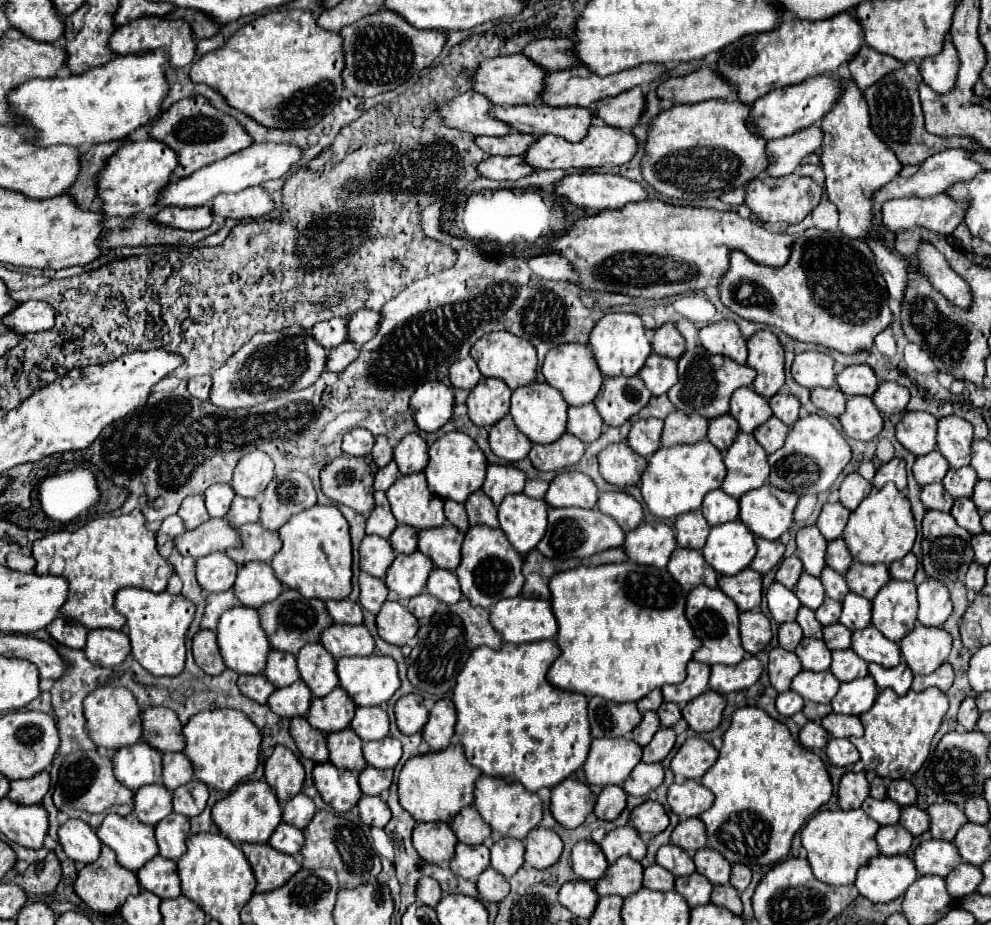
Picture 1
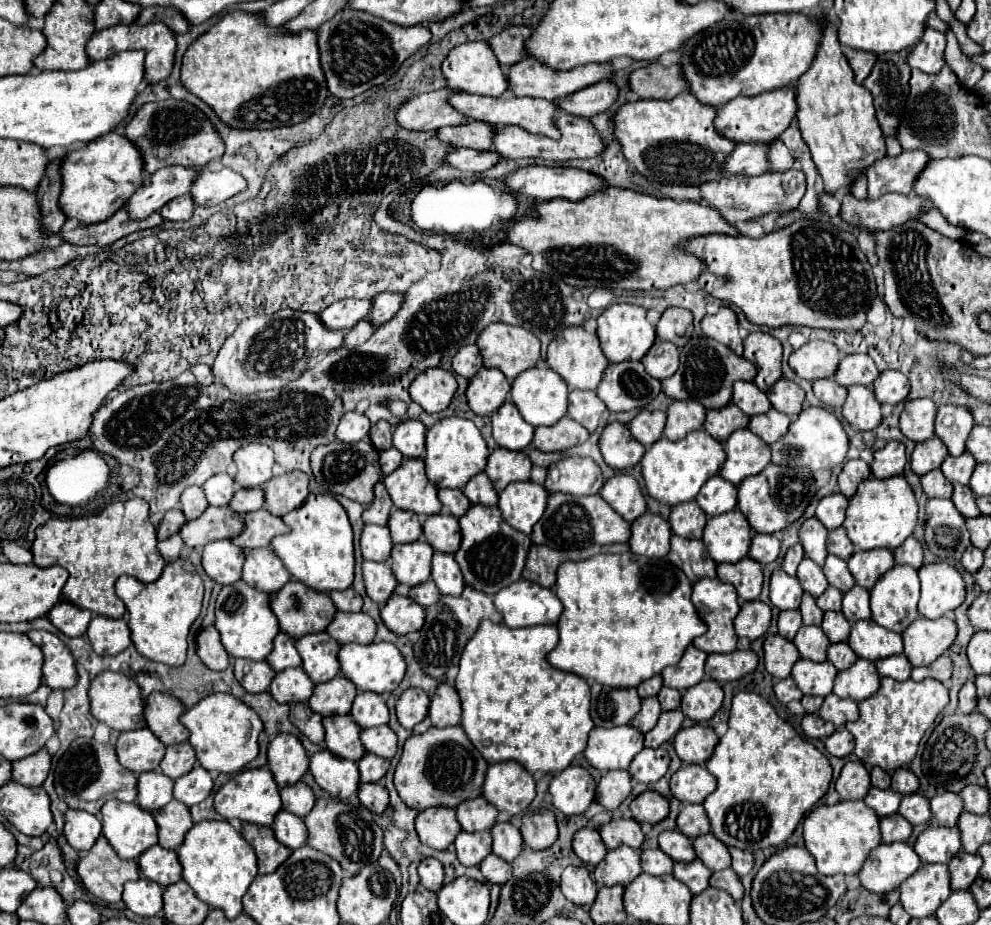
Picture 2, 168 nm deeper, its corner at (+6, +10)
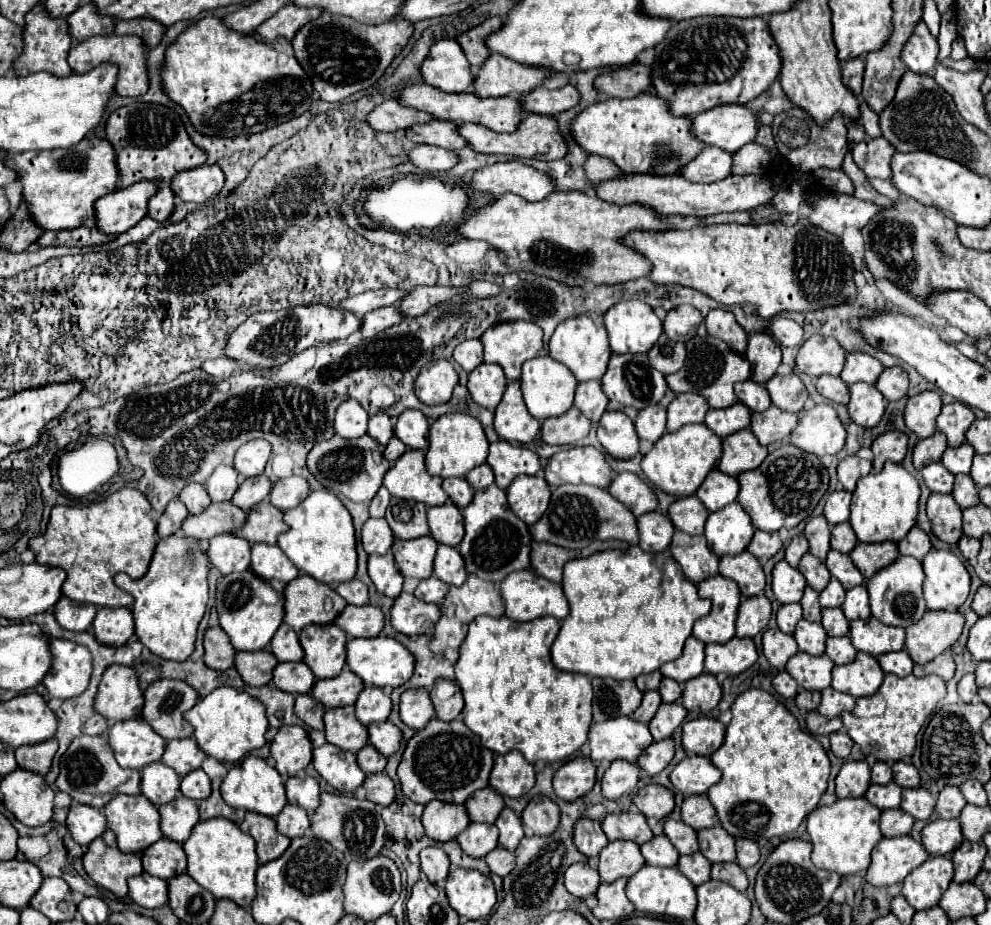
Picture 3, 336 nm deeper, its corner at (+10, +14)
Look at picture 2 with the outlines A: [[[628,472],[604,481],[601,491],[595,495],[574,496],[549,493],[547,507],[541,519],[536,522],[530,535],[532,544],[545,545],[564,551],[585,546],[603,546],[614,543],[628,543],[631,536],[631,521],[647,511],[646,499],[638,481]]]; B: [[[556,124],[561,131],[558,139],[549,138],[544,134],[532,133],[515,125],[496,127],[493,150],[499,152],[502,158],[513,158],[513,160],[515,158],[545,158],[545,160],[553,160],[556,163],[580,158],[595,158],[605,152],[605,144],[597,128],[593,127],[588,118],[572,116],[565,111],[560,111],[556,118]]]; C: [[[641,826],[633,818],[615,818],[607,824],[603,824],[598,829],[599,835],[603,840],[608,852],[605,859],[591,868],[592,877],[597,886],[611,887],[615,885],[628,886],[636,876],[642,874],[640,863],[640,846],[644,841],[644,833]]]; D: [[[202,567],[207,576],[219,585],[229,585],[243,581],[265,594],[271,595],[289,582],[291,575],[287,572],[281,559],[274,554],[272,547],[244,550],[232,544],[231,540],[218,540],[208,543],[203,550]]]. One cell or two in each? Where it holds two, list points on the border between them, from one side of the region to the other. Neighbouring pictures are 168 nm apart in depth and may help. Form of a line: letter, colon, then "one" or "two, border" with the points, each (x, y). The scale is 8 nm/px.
A: two, border (598, 494), (614, 509), (630, 523)
B: one
C: two, border (608, 850), (625, 844), (638, 852)
D: two, border (246, 550), (241, 566), (241, 579)

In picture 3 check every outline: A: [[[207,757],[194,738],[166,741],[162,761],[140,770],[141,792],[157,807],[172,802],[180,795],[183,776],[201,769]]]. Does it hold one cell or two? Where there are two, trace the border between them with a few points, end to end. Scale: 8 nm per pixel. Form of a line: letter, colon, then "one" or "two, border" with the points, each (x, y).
A: two, border (162, 762), (166, 763), (181, 779)

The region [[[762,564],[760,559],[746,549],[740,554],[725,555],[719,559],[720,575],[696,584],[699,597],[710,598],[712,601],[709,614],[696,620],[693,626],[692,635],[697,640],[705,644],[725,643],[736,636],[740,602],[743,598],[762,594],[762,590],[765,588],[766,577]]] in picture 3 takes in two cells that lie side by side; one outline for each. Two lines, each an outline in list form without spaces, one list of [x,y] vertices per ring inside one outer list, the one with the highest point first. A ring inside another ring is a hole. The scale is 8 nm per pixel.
[[[751,551],[740,554],[725,555],[719,559],[720,575],[730,578],[737,583],[743,598],[762,594],[766,585],[762,561]]]
[[[718,575],[707,578],[707,580],[699,582],[696,586],[699,597],[710,598],[712,607],[707,616],[695,621],[692,635],[705,644],[725,643],[734,638],[736,636],[738,608],[743,599],[737,583],[734,580],[730,580],[730,578],[725,578],[723,575]]]

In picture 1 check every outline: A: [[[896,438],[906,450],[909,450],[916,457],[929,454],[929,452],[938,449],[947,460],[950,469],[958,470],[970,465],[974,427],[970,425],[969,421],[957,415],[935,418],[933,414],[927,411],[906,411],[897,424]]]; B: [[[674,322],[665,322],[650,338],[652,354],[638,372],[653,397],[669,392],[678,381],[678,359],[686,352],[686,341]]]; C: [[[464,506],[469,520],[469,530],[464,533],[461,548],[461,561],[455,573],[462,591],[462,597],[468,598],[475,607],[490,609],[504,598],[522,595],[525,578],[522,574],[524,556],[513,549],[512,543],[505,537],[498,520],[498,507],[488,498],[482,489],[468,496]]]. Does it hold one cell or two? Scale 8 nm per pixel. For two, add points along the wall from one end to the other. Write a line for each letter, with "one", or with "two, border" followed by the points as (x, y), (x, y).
A: two, border (938, 418), (935, 435), (935, 445), (937, 448)
B: two, border (652, 353), (656, 352), (677, 360)
C: two, border (470, 526), (483, 524), (499, 527)

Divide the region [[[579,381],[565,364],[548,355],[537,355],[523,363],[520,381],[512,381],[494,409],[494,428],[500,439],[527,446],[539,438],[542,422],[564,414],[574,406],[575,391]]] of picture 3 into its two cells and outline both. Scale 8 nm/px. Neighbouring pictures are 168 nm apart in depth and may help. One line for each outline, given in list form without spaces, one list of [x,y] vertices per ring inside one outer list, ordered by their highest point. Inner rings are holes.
[[[537,355],[536,358],[524,362],[520,383],[527,409],[541,422],[571,409],[574,406],[575,391],[579,385],[579,381],[565,364],[548,355]]]
[[[512,381],[506,387],[501,403],[494,412],[494,428],[500,439],[527,446],[539,438],[542,422],[527,409],[520,381]]]

